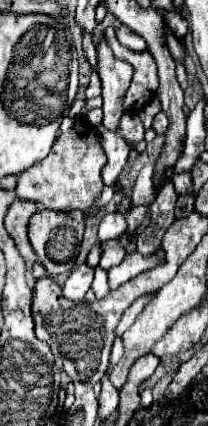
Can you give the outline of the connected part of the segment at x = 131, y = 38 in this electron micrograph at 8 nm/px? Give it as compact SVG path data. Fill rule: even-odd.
M120 25L114 29L114 33L116 33L116 39L120 41L120 45L124 45L126 49L132 49L132 51L146 49L146 41L138 33L134 33L130 27Z

